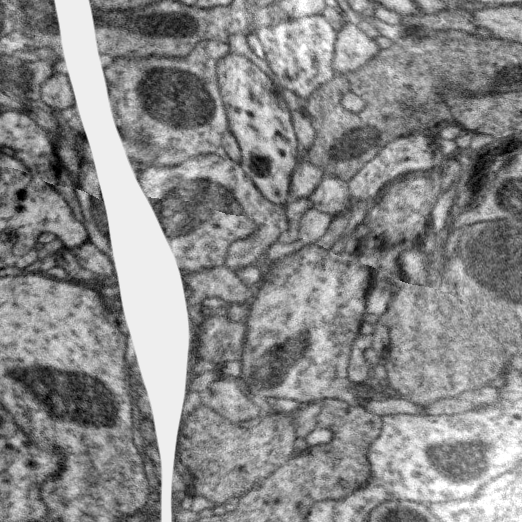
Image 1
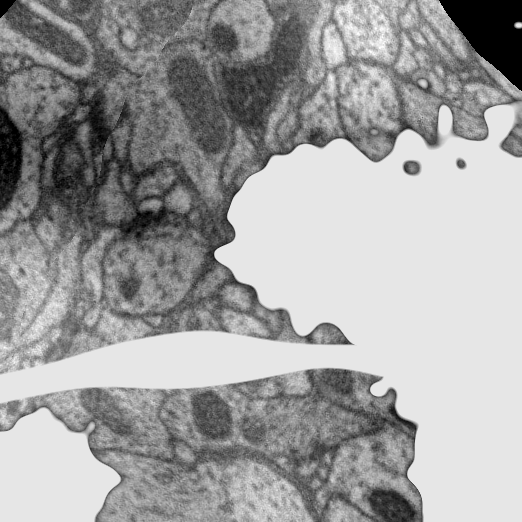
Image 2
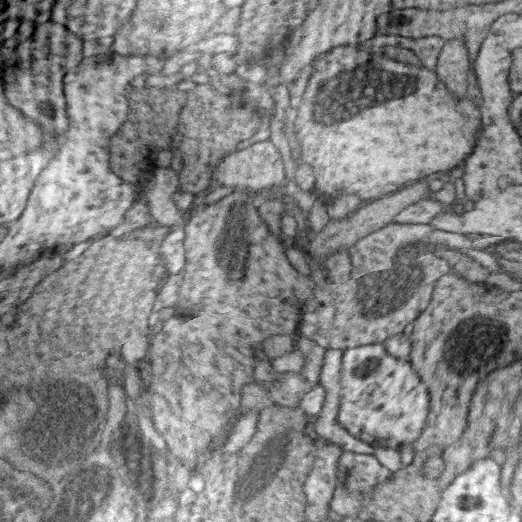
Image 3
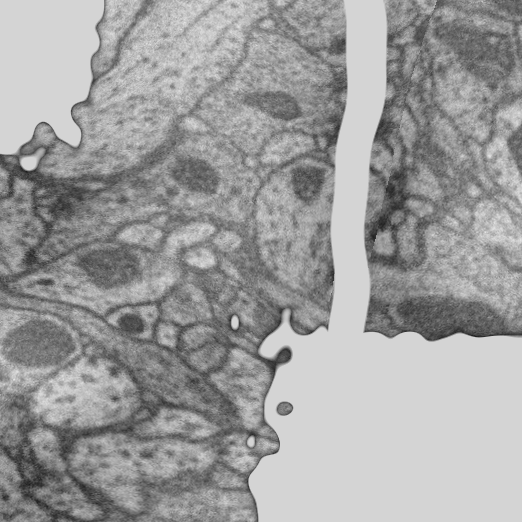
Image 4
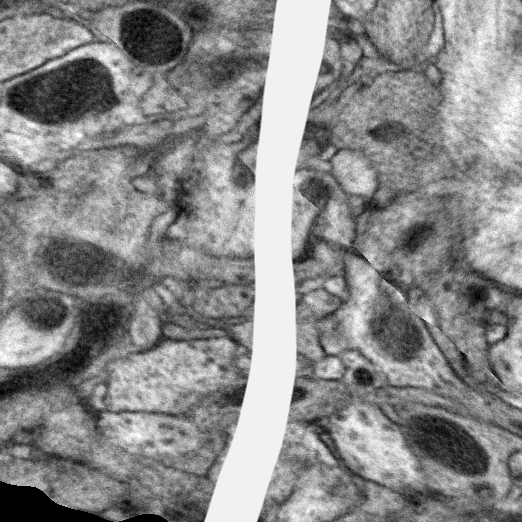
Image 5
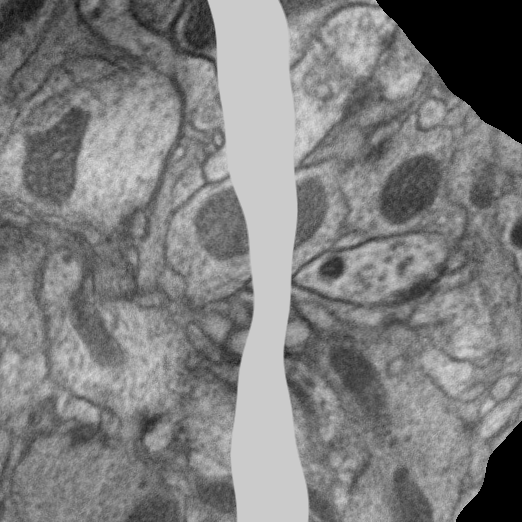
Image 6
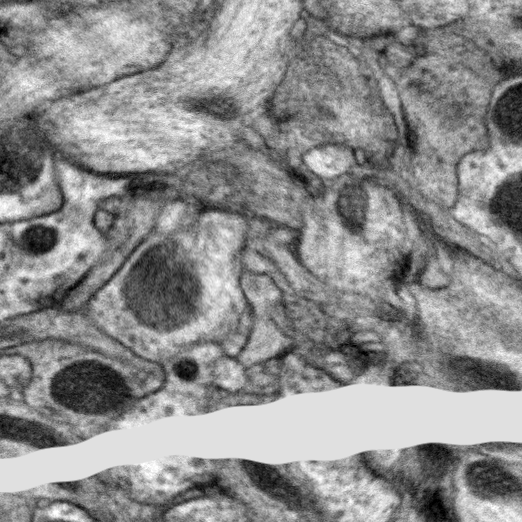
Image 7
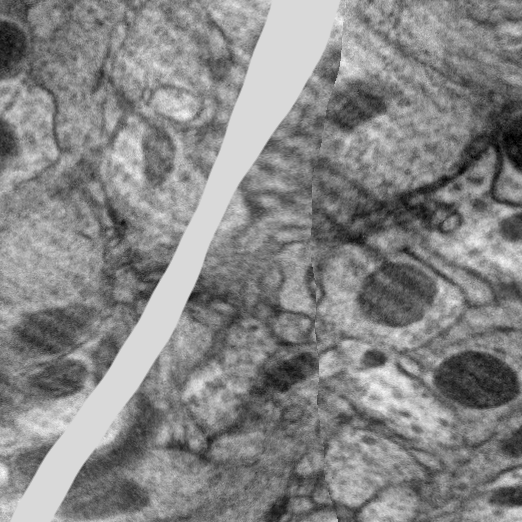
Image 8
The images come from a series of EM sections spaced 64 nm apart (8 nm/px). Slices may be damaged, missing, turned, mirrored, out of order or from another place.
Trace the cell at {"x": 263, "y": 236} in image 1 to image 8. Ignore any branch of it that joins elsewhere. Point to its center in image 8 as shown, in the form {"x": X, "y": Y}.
{"x": 295, "y": 298}

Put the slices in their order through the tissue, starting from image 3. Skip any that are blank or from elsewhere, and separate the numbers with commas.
3, 6, 1, 8, 7, 5, 4, 2

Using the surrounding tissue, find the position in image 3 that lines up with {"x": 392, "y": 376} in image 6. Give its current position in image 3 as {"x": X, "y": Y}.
{"x": 289, "y": 471}

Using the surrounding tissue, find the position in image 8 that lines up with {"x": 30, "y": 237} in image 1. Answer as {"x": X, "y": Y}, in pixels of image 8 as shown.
{"x": 462, "y": 215}

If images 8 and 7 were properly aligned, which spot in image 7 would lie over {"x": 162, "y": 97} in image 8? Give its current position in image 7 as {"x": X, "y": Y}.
{"x": 343, "y": 156}

